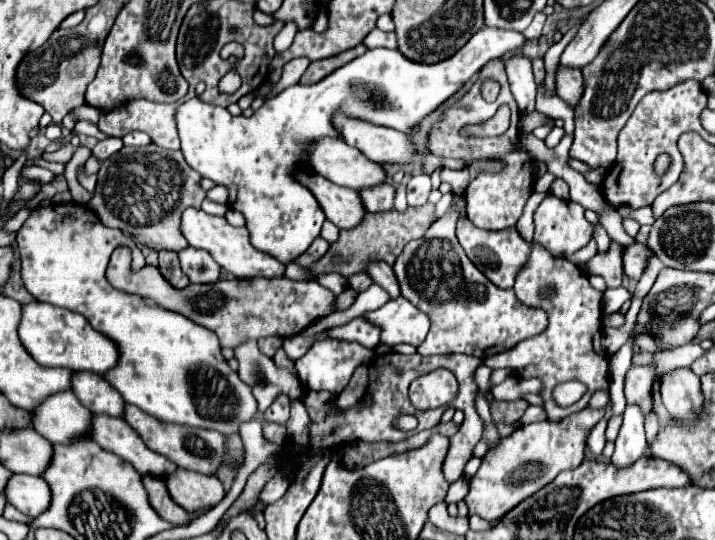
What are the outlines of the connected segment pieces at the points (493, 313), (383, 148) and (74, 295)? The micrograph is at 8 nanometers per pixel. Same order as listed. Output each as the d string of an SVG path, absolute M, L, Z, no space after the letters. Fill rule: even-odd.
M453 193L453 203L447 209L447 213L439 221L435 221L421 239L411 241L403 247L403 251L399 253L399 257L393 265L393 271L399 281L401 297L405 297L413 305L417 305L417 309L427 313L429 321L431 321L429 335L419 345L419 353L421 355L465 353L465 355L479 357L483 361L491 355L513 349L517 343L526 338L540 334L546 329L548 319L545 311L541 308L527 307L521 303L515 297L513 289L499 289L497 285L487 281L487 277L469 261L469 257L465 255L463 247L459 245L459 241L455 237L455 223L459 219L459 213L455 209L455 197L459 197L459 195Z
M345 113L333 115L333 127L341 135L341 139L357 147L367 159L383 165L383 163L407 163L417 151L413 149L407 135L401 131L381 127Z
M49 203L37 207L17 235L21 253L21 279L33 299L81 313L95 331L103 333L117 345L119 361L103 377L115 391L119 391L125 403L137 405L147 415L159 417L165 423L185 423L201 429L215 429L223 435L237 433L241 423L255 417L257 401L251 395L251 387L245 385L237 377L237 373L229 369L227 361L221 355L219 339L213 331L195 325L175 311L149 307L141 297L133 297L109 285L109 281L105 279L105 269L109 263L109 255L117 245L131 247L133 271L138 271L145 265L145 257L133 237L127 237L119 229L105 227L99 217L89 211L89 207L77 203Z

